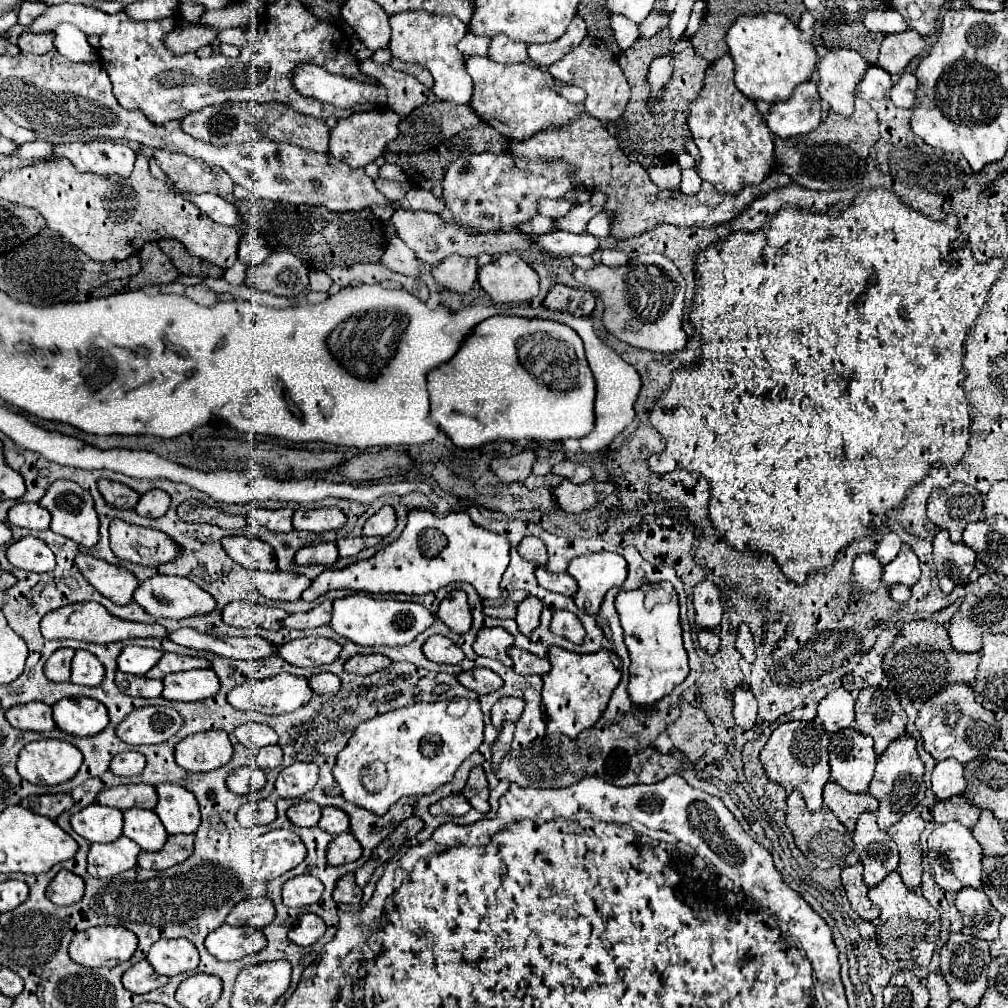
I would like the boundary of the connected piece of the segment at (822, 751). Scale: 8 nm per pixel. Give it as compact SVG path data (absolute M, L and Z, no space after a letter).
M792 720L786 724L780 724L766 746L760 752L760 762L766 772L766 776L772 782L778 782L786 790L798 790L808 806L808 810L820 810L822 808L822 788L830 780L830 766L828 766L828 734L822 728L822 722L800 722Z

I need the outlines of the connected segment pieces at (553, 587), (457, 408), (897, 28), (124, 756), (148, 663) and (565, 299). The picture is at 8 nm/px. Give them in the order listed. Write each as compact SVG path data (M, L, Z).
M536 568L536 578L538 578L538 584L550 592L558 592L558 594L564 594L564 596L574 596L576 594L576 582L574 578L570 578L568 572L562 572L562 574L554 574L554 572L548 572L546 568Z
M492 316L480 322L474 332L464 340L462 348L456 352L452 360L428 372L428 394L430 394L430 418L440 426L456 446L460 448L476 448L494 440L546 440L546 442L560 442L564 438L582 438L592 432L594 428L594 376L584 356L584 346L580 336L566 324L558 324L554 320L526 320L518 316Z
M870 10L866 12L864 16L864 26L868 32L872 34L898 34L898 32L904 32L908 26L906 26L906 20L902 18L902 14L898 14L896 10Z
M122 752L114 756L110 762L110 770L116 776L136 776L144 770L144 766L146 766L146 758L140 752Z
M124 646L118 656L118 670L134 676L144 676L162 656L160 650L140 648L140 646Z
M554 284L544 298L544 306L552 310L570 312L574 316L590 316L596 306L596 298L592 292L586 292L580 288Z

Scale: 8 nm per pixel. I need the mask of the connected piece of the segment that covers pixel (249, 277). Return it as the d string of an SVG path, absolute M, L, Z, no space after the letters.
M272 252L262 264L246 270L246 284L258 292L268 292L274 296L298 296L308 288L308 268L290 252Z

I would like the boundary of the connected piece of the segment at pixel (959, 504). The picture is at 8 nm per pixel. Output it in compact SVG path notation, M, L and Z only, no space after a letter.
M954 482L946 490L934 490L928 498L928 518L934 526L948 530L952 542L962 540L968 522L978 522L984 514L982 496L976 488Z

